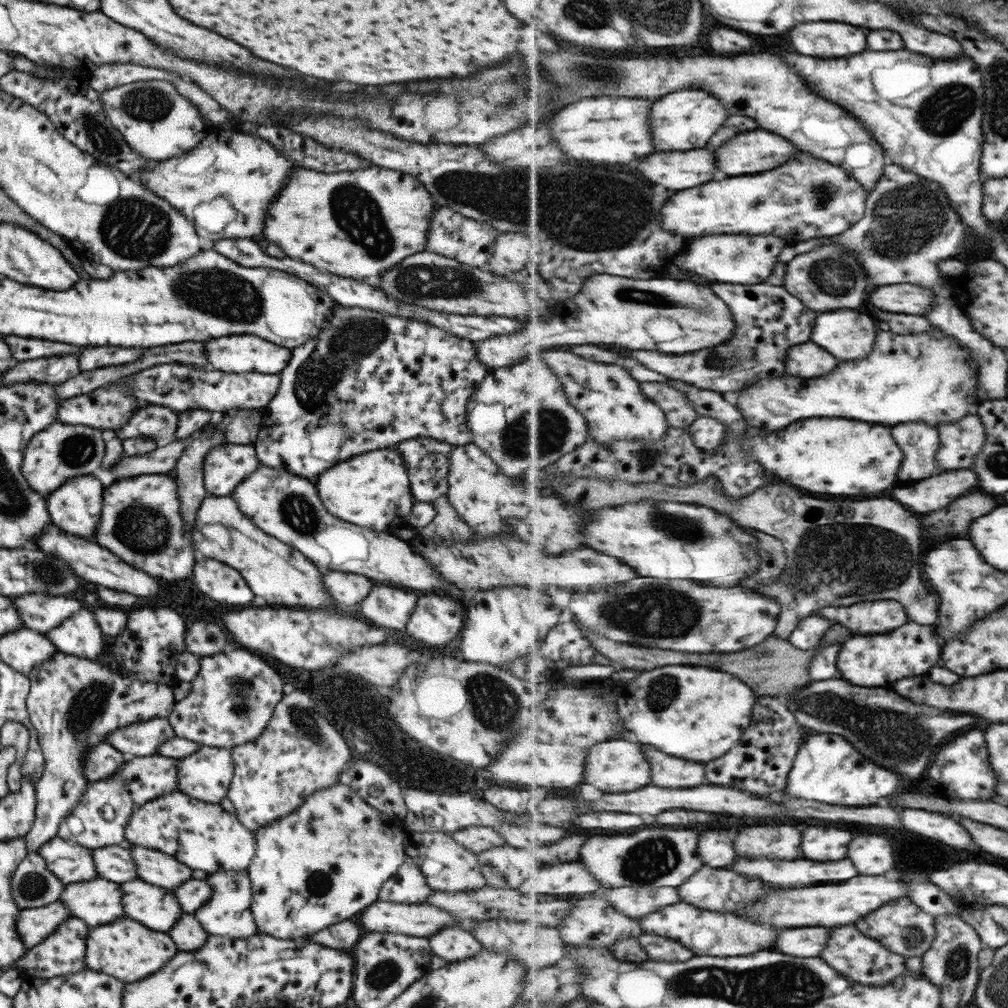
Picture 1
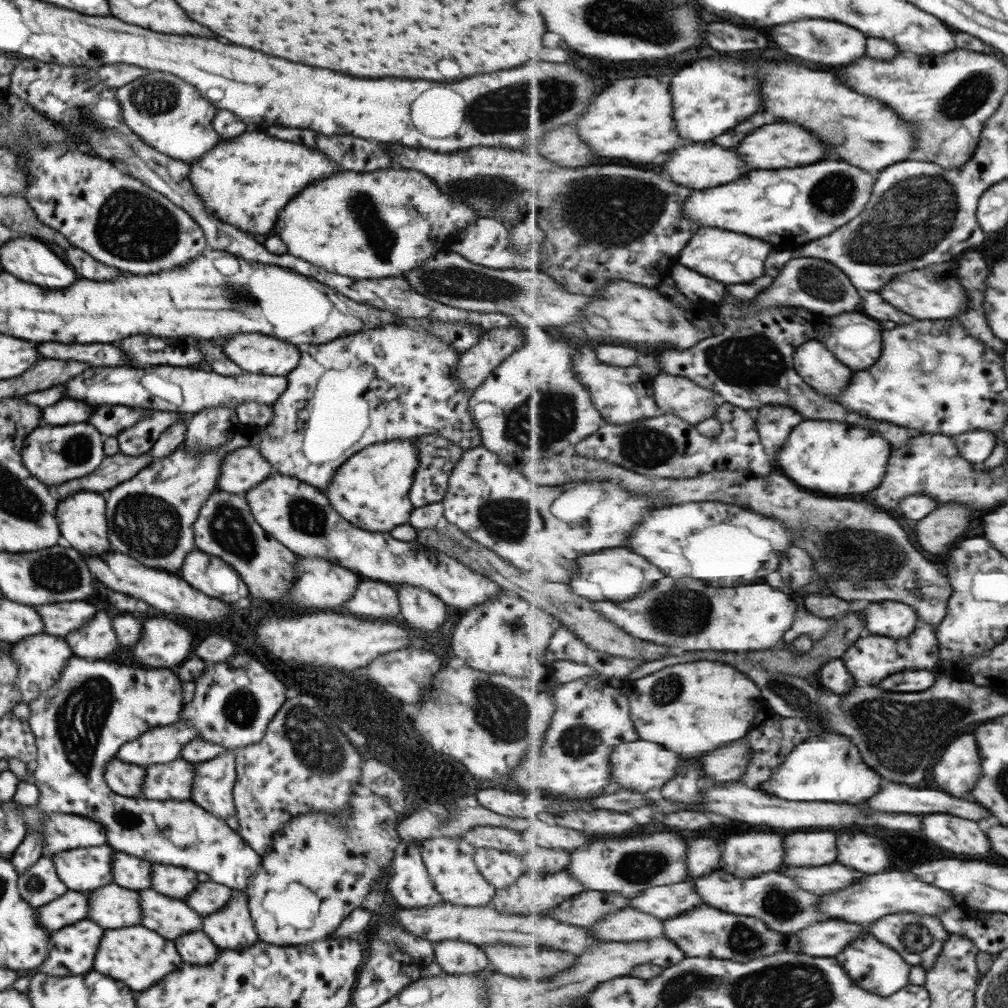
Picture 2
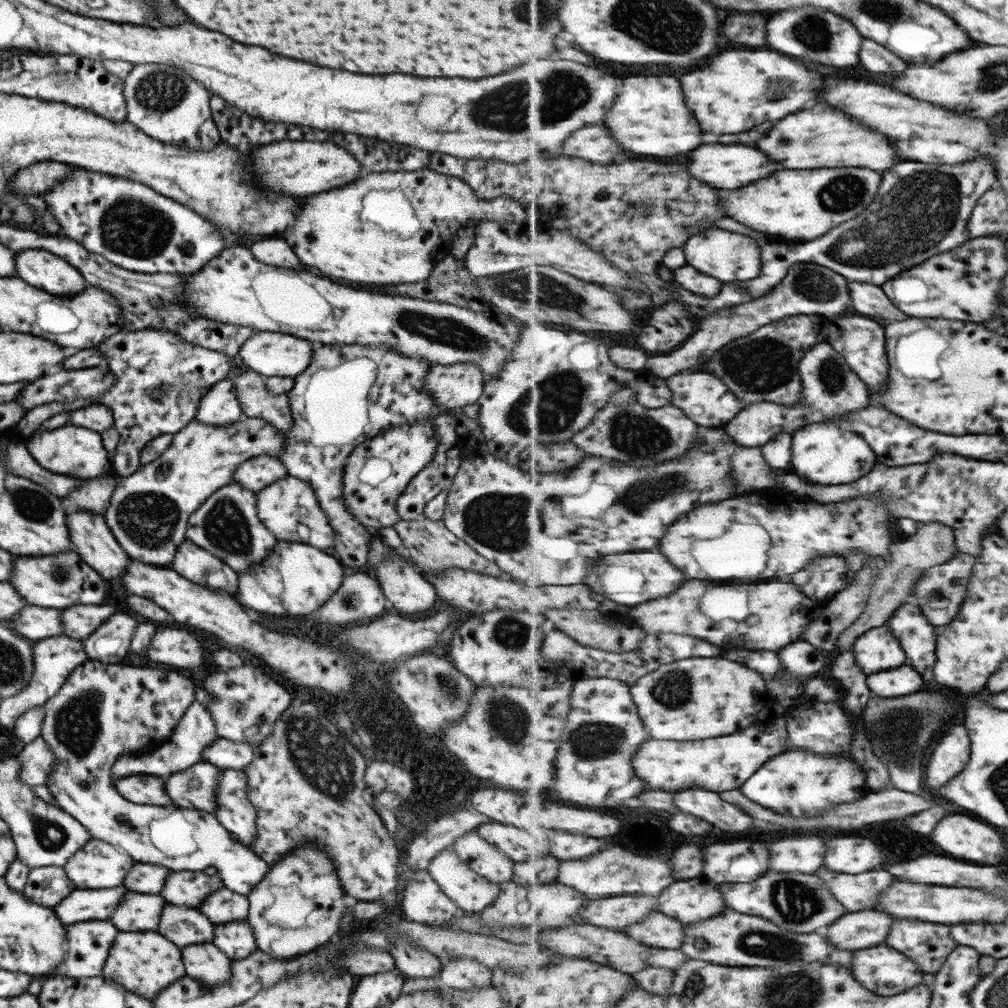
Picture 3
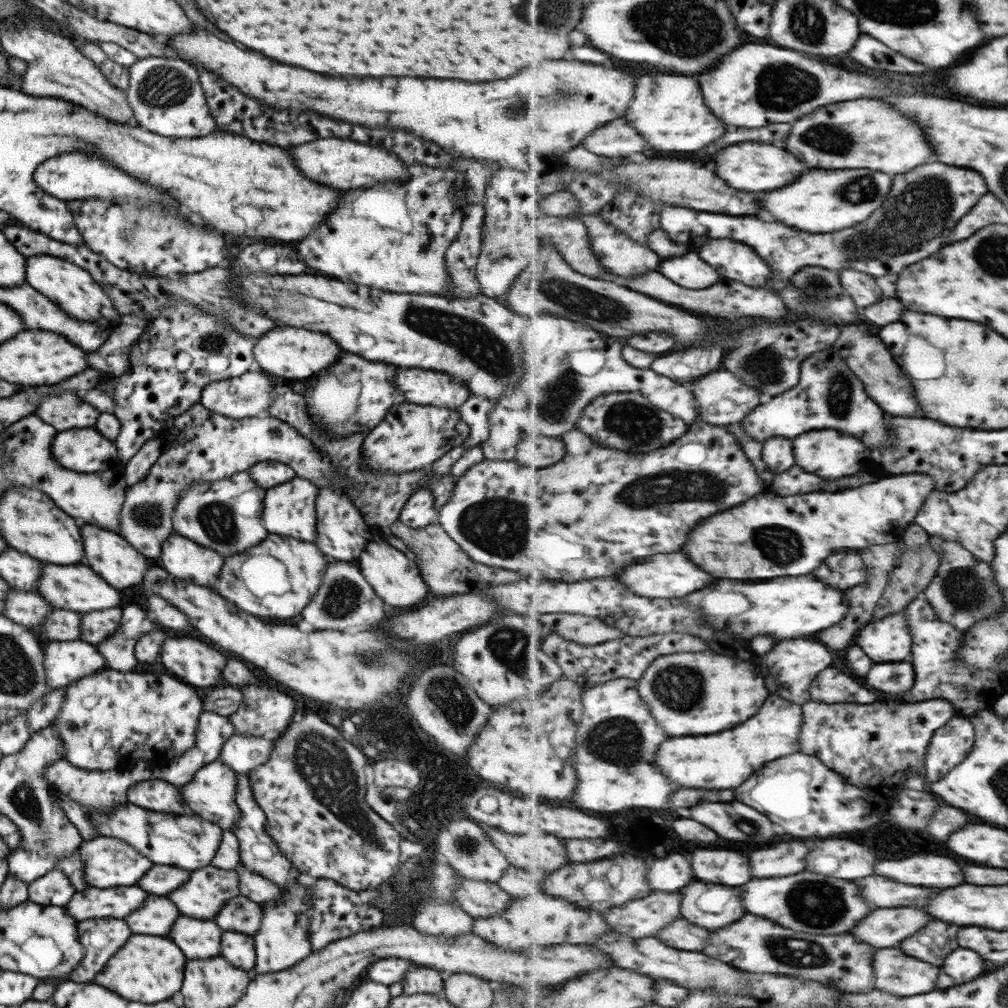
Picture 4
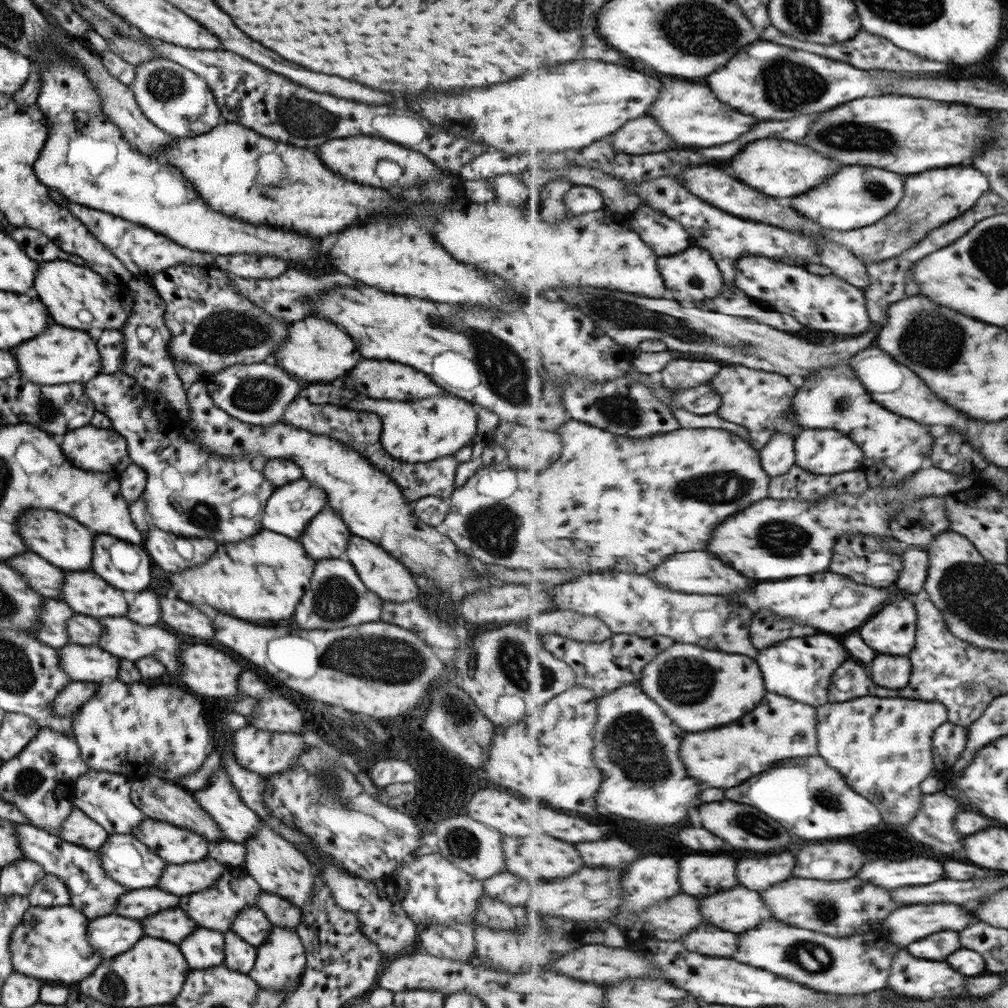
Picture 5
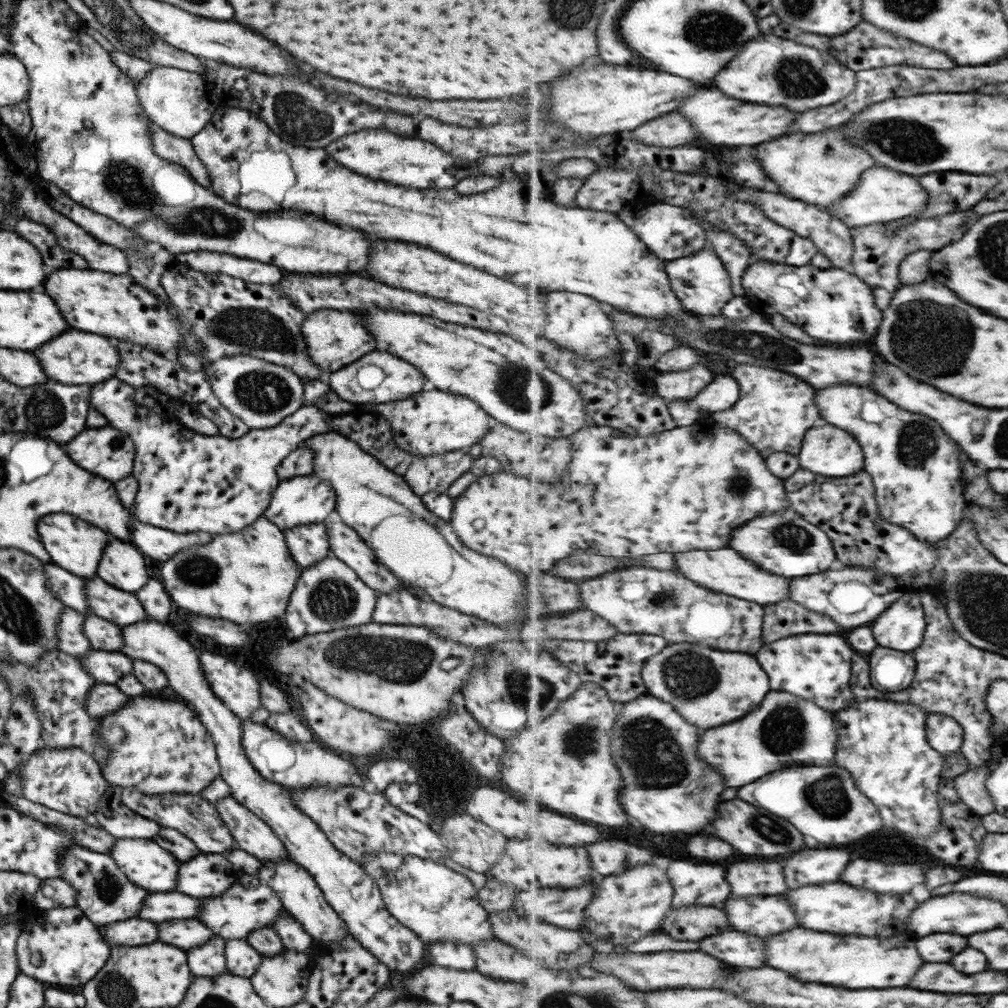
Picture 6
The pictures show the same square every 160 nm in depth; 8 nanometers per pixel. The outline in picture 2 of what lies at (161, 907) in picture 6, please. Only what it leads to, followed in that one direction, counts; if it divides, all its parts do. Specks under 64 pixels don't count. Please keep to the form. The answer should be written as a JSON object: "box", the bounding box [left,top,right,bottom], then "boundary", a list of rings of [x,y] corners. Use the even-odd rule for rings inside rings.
{"box":[34,889,88,933],"boundary":[[[67,889],[67,892],[47,904],[37,907],[34,911],[38,925],[51,933],[62,926],[86,918],[88,894],[79,894],[77,891]]]}

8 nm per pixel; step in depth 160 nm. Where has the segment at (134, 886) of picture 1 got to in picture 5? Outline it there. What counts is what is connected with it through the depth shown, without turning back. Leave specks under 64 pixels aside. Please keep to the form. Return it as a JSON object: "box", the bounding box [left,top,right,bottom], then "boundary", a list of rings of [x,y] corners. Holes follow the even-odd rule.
{"box":[179,928,224,968],"boundary":[[[197,928],[179,942],[179,950],[185,956],[189,968],[219,966],[224,959],[223,934]]]}

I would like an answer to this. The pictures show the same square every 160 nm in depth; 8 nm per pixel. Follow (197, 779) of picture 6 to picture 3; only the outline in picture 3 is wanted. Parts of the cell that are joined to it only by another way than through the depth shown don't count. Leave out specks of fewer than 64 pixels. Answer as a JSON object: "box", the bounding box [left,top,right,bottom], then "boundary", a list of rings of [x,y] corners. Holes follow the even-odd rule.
{"box":[40,660,270,896],"boundary":[[[85,660],[43,705],[40,738],[54,757],[44,785],[57,807],[82,824],[91,839],[122,848],[138,863],[157,864],[171,871],[214,866],[223,887],[246,896],[270,865],[233,841],[214,814],[175,804],[133,804],[114,789],[110,779],[112,764],[122,754],[146,750],[173,734],[187,706],[196,701],[195,691],[190,679],[175,671]]]}

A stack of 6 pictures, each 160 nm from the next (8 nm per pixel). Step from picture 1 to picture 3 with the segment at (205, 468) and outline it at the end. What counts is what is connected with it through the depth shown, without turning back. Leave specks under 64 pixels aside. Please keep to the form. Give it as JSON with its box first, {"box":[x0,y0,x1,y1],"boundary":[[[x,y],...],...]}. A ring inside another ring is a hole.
{"box":[231,455,285,493],"boundary":[[[260,455],[238,464],[233,471],[231,482],[256,493],[285,475],[285,467],[279,459]]]}

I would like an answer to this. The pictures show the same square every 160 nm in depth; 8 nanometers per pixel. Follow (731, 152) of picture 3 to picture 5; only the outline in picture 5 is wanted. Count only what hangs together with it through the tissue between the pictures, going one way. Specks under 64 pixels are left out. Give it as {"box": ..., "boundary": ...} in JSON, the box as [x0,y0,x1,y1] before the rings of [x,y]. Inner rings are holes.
{"box":[733,140,843,198],"boundary":[[[757,140],[751,142],[739,156],[733,160],[733,170],[739,180],[753,186],[759,192],[765,192],[775,198],[805,195],[811,188],[829,180],[843,166],[832,158],[811,150],[807,146],[789,142],[789,140]]]}

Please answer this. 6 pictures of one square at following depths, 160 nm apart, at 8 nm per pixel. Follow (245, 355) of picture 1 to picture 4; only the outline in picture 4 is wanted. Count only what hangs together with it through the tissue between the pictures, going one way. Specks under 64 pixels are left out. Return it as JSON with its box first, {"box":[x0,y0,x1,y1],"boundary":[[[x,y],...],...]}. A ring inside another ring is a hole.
{"box":[252,326,345,381],"boundary":[[[277,326],[264,332],[252,348],[253,358],[260,370],[289,380],[302,379],[305,381],[323,374],[341,353],[345,353],[345,351],[339,348],[326,334],[294,326]]]}

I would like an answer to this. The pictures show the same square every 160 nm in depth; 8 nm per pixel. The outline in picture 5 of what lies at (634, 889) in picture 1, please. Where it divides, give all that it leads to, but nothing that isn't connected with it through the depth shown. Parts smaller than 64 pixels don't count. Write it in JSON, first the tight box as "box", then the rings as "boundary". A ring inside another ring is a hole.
{"box":[699,886,773,932],"boundary":[[[745,886],[728,888],[708,897],[699,898],[701,914],[707,922],[729,930],[747,932],[757,928],[761,922],[773,918],[771,909],[764,903],[761,893]]]}

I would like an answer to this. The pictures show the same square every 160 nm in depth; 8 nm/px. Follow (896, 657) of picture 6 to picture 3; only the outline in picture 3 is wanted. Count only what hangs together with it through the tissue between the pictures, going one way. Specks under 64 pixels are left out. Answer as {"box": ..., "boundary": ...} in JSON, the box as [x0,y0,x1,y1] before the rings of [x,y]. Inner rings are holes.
{"box":[869,664,925,698],"boundary":[[[910,664],[903,668],[893,668],[889,672],[879,672],[869,676],[869,688],[877,696],[893,698],[907,696],[924,690],[925,679]]]}

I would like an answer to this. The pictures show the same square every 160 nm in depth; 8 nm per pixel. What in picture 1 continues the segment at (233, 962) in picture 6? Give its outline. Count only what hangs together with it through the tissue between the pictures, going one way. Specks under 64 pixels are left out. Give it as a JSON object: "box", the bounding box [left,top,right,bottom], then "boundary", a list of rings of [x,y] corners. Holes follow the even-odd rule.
{"box":[195,871,256,938],"boundary":[[[217,871],[206,875],[204,881],[210,886],[209,898],[195,910],[195,918],[209,935],[243,938],[256,934],[256,924],[250,909],[251,883],[248,871]]]}

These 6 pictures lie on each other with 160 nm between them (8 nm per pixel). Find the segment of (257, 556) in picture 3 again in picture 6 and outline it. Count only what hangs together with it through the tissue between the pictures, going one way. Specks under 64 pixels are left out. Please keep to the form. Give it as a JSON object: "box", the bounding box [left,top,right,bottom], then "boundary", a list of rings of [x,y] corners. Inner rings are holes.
{"box":[90,378,331,536],"boundary":[[[109,378],[101,384],[91,386],[90,406],[105,417],[109,427],[125,433],[133,443],[135,458],[131,475],[137,481],[138,487],[130,509],[132,519],[171,532],[208,532],[213,536],[239,532],[253,524],[267,508],[273,489],[280,481],[275,469],[281,460],[296,449],[302,440],[330,431],[328,418],[331,414],[319,410],[314,405],[304,404],[271,428],[248,429],[243,436],[236,439],[218,434],[205,436],[178,423],[175,416],[157,415],[134,403],[135,391],[134,387],[122,380]]]}

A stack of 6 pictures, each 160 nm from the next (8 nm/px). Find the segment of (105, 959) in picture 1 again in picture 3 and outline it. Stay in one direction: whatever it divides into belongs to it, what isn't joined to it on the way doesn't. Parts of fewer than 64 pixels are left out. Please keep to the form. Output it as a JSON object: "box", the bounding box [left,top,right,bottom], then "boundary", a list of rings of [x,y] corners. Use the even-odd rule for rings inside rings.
{"box":[102,932,185,998],"boundary":[[[117,932],[102,968],[102,975],[106,979],[109,978],[121,984],[125,990],[145,998],[153,998],[161,988],[169,986],[183,974],[185,972],[179,948],[155,932]]]}

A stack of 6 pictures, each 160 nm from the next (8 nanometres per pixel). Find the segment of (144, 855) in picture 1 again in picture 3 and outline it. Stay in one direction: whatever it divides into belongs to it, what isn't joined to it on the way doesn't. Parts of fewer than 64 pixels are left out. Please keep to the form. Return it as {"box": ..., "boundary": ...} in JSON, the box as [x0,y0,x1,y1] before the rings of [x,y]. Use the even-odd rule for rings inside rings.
{"box":[161,871,222,908],"boundary":[[[171,871],[161,888],[161,896],[169,904],[197,908],[197,904],[222,886],[222,880],[215,874],[205,875],[202,871]]]}

